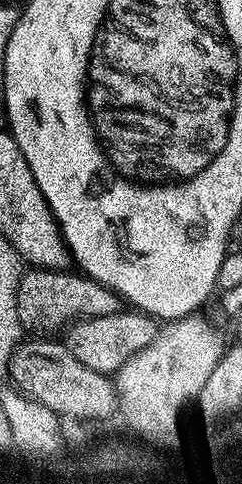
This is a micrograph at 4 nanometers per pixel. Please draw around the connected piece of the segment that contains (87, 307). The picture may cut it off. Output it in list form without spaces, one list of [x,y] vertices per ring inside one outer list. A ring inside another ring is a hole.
[[[29,269],[22,274],[17,286],[17,316],[26,332],[53,331],[78,317],[115,315],[122,310],[123,300],[117,292],[84,273],[72,275],[71,272],[69,269]]]

